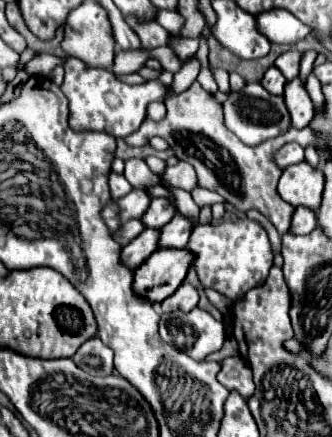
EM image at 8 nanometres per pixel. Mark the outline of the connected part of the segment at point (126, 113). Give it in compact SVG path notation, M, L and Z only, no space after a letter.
M65 59L65 81L61 91L69 99L69 123L73 131L105 131L113 137L127 137L139 129L147 115L151 101L163 101L167 87L159 81L145 81L141 85L127 85L111 71L87 67L81 59Z

